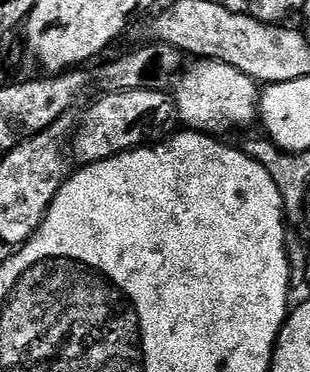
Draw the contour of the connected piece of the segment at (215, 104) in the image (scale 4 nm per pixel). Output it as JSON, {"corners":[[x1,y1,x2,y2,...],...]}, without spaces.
{"corners":[[201,59,194,67,186,66,182,70,175,86,171,91,171,98,177,108,177,117,188,130,199,131,202,135,225,137,228,131,237,131,240,127,249,127,257,119,257,95,259,99,259,85,247,73,239,73,226,63,216,63,213,59]]}

